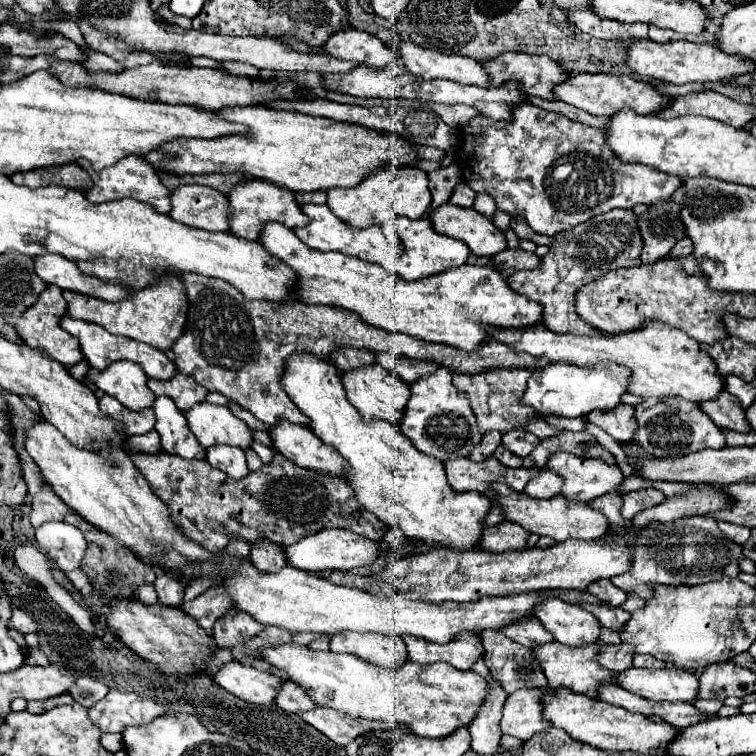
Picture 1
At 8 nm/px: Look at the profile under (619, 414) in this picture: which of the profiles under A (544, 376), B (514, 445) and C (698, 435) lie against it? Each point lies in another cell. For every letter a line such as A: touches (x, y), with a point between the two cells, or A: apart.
A: touches (603, 410)
B: apart
C: touches (635, 423)

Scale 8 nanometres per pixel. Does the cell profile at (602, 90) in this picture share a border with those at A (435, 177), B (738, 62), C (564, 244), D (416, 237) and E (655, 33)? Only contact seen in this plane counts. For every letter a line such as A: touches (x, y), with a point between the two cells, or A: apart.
A: apart
B: touches (644, 78)
C: apart
D: apart
E: apart

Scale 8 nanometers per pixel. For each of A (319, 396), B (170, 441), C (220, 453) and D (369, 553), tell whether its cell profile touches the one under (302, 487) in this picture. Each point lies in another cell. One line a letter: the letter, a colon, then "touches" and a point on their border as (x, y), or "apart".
A: touches (363, 505)
B: touches (182, 457)
C: touches (224, 472)
D: touches (335, 528)

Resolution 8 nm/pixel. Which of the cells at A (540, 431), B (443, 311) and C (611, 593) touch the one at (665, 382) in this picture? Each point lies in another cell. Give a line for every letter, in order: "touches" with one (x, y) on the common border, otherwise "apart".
A: apart
B: touches (510, 328)
C: apart

